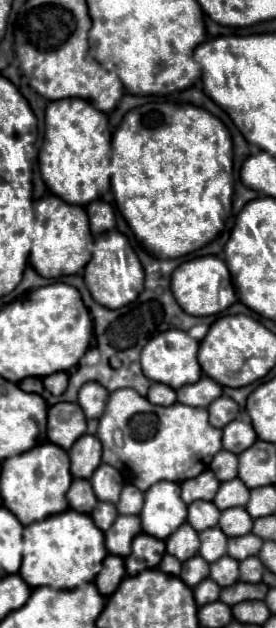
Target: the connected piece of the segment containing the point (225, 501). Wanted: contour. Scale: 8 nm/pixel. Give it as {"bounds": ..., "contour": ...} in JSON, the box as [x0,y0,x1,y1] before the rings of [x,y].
{"bounds":[213,479,249,511],"contour":[[[231,479],[227,483],[221,483],[213,503],[223,511],[223,509],[229,509],[229,507],[245,505],[247,495],[249,495],[249,489],[245,487],[245,483],[241,479]]]}

